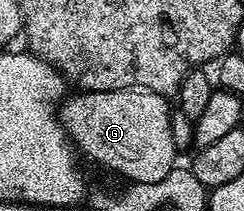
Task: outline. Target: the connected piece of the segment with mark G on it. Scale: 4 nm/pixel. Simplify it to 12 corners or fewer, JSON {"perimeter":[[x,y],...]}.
{"perimeter":[[82,90],[61,105],[83,157],[131,184],[176,166],[163,93]]}

